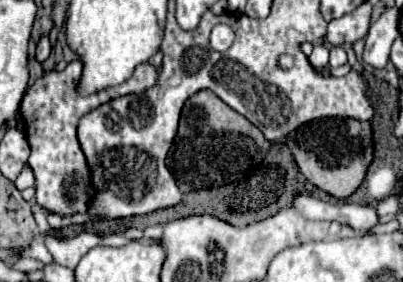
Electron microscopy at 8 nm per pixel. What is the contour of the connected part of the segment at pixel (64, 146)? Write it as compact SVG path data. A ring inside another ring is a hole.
M80 59L68 63L64 71L48 71L26 89L24 99L20 103L24 133L32 147L28 163L36 177L36 203L44 209L44 213L58 213L62 217L68 217L74 213L88 213L90 195L94 195L90 165L86 163L86 155L76 135L80 117L100 107L102 103L114 99L116 97L114 91L118 91L118 97L122 97L130 93L148 91L150 87L158 83L158 69L152 63L142 63L136 67L136 75L132 75L126 83L104 89L102 93L96 93L96 95L82 97L76 93L80 75L82 75Z

